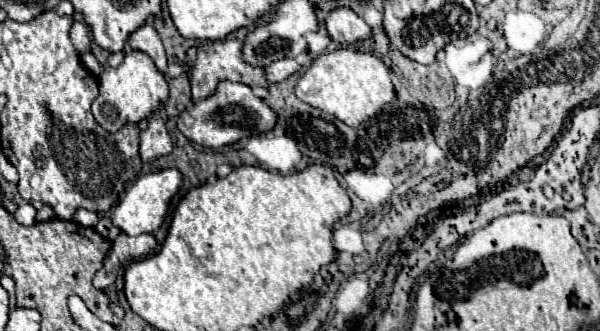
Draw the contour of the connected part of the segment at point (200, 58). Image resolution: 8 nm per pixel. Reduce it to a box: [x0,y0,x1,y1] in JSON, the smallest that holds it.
[190,37,270,101]

